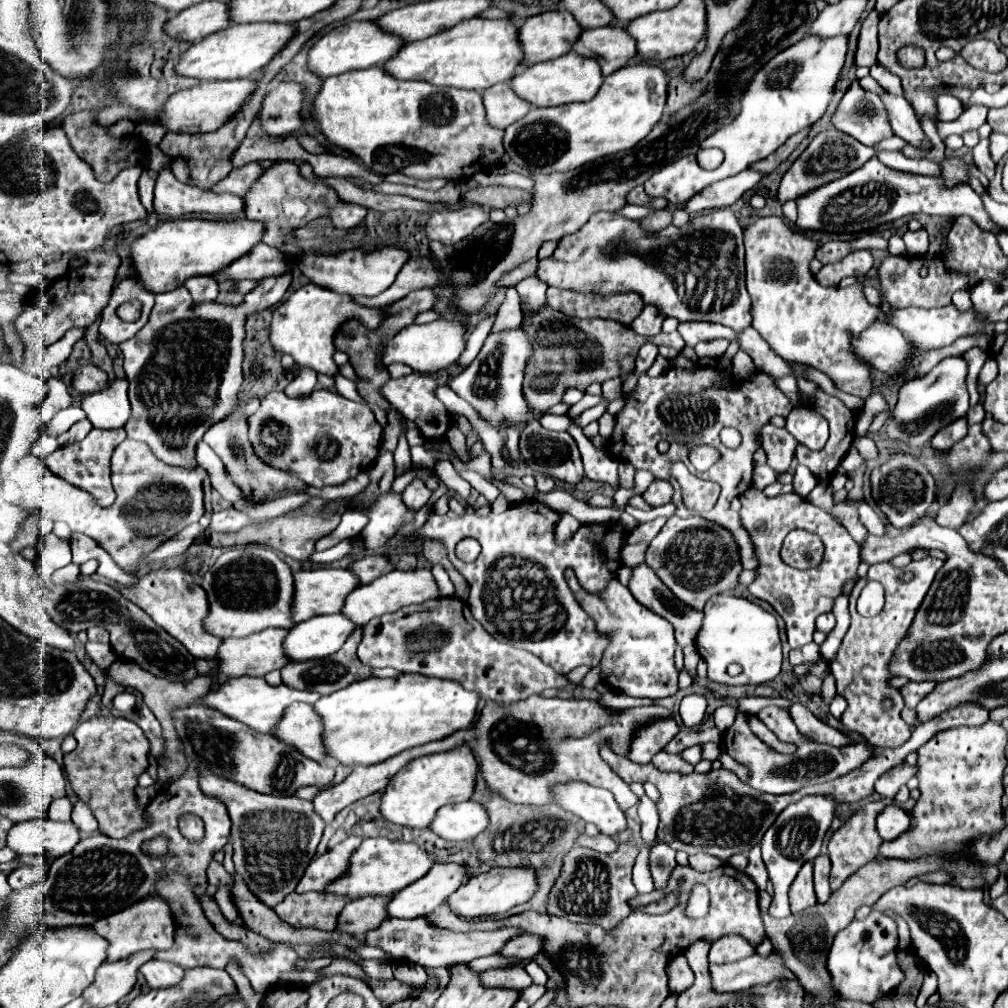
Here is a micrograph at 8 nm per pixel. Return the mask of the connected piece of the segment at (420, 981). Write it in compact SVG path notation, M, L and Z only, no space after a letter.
M394 963L394 979L404 981L414 987L422 987L426 981L426 971L414 963Z

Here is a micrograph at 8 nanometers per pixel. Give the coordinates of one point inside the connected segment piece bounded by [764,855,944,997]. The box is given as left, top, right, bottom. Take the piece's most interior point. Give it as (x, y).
(803, 940)

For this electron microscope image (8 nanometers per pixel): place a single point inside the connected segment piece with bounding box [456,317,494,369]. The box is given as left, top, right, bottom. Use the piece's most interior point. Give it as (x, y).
(477, 337)

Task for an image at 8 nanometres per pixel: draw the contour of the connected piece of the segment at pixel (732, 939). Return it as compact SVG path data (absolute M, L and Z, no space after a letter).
M726 935L724 939L718 939L712 943L708 959L710 959L710 963L732 963L732 961L744 959L752 953L754 953L754 949L746 939L742 939L740 935Z

